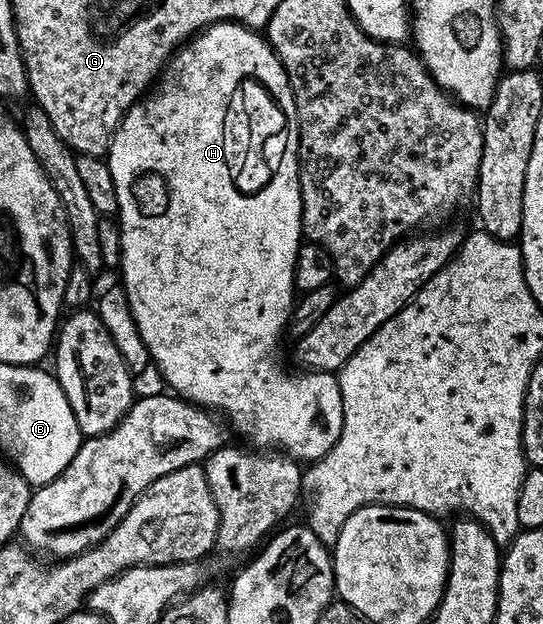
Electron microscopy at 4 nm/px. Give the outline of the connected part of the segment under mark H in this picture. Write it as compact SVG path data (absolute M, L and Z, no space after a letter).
M226 22L224 24L210 24L208 28L197 33L184 46L174 51L167 67L162 71L159 77L160 83L165 83L162 88L154 87L144 98L132 104L129 112L122 118L121 125L113 134L113 140L109 144L107 153L107 163L111 170L111 178L115 182L115 194L119 194L119 227L121 229L121 262L119 273L121 272L120 283L123 285L127 302L130 306L130 312L133 315L135 326L142 336L143 342L149 351L151 363L158 368L164 383L176 395L183 400L188 400L190 404L198 404L201 408L208 408L214 413L226 416L224 419L257 450L276 450L278 453L291 456L298 462L316 462L322 460L330 450L335 446L339 434L343 430L343 394L339 390L339 382L336 375L332 372L311 372L308 370L299 370L294 375L291 372L285 372L285 368L277 359L281 356L281 336L286 331L286 324L289 321L289 315L293 310L295 303L295 289L293 286L293 267L297 261L297 252L303 243L303 233L301 230L301 183L297 177L297 143L299 134L297 133L297 111L295 110L295 98L289 85L287 74L279 62L279 58L273 53L273 47L269 45L268 39L260 31L252 28L244 28L241 24Z

